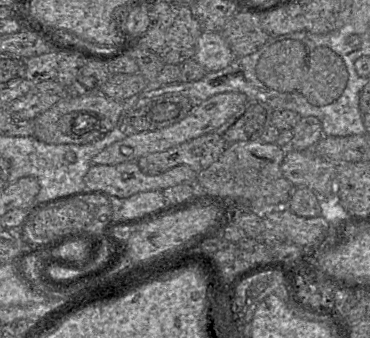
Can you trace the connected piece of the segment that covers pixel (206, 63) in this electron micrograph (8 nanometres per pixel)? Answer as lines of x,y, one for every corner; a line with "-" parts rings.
202,31
193,58
207,72
214,72
227,67
234,55
220,32

